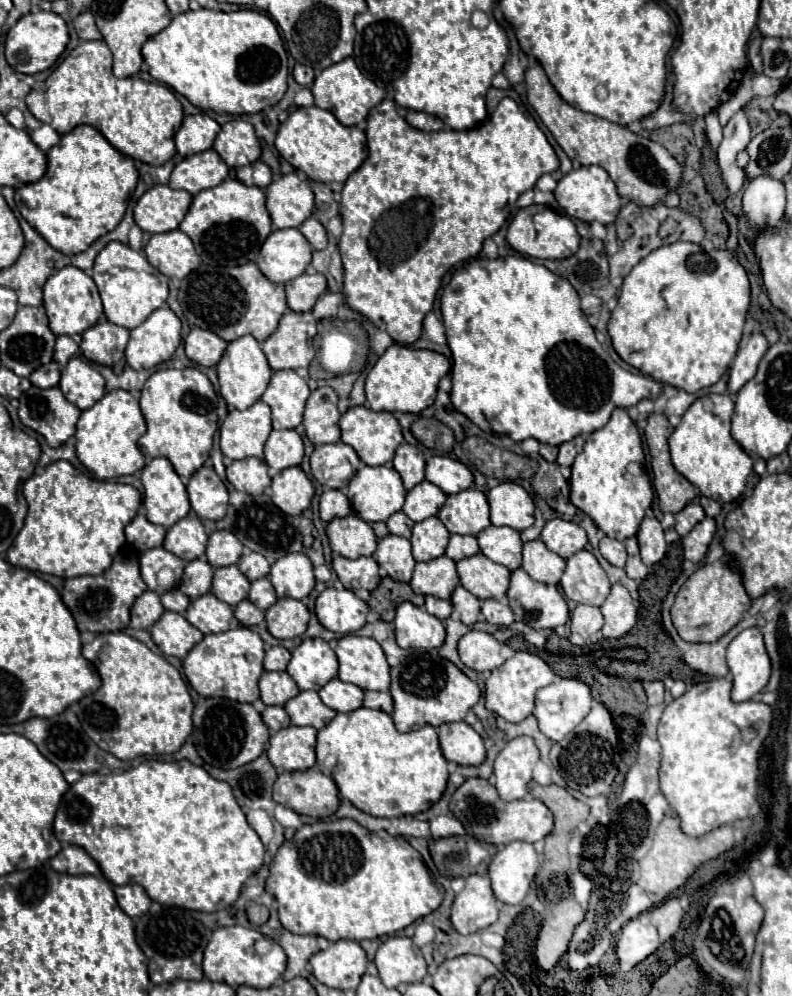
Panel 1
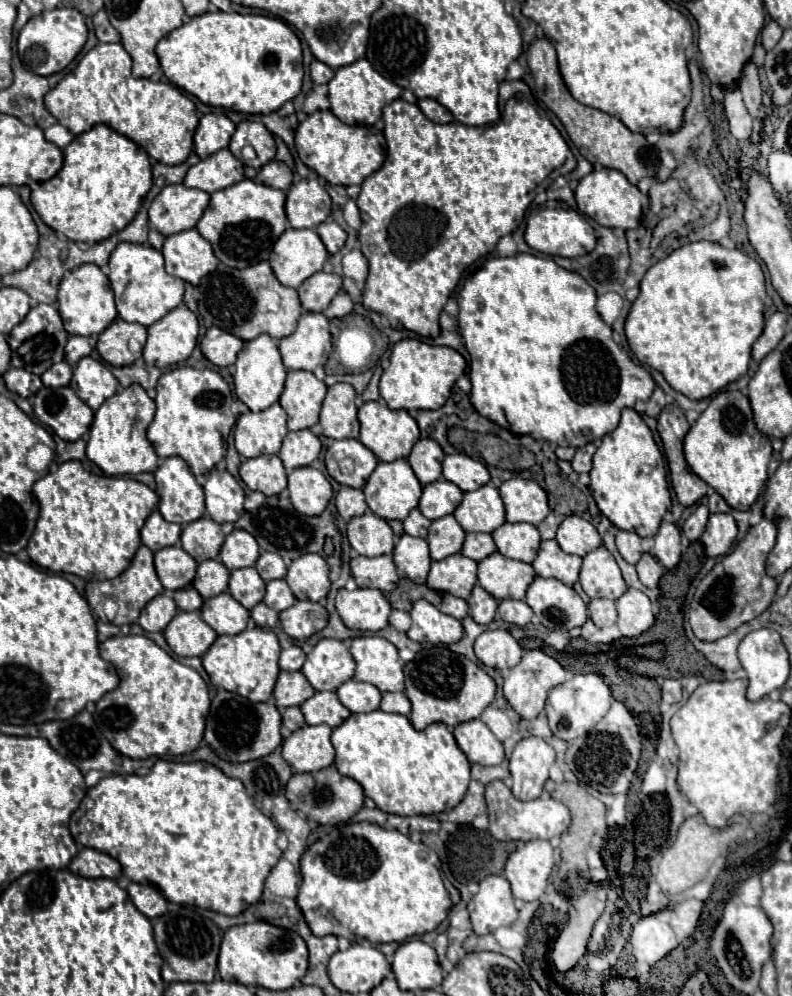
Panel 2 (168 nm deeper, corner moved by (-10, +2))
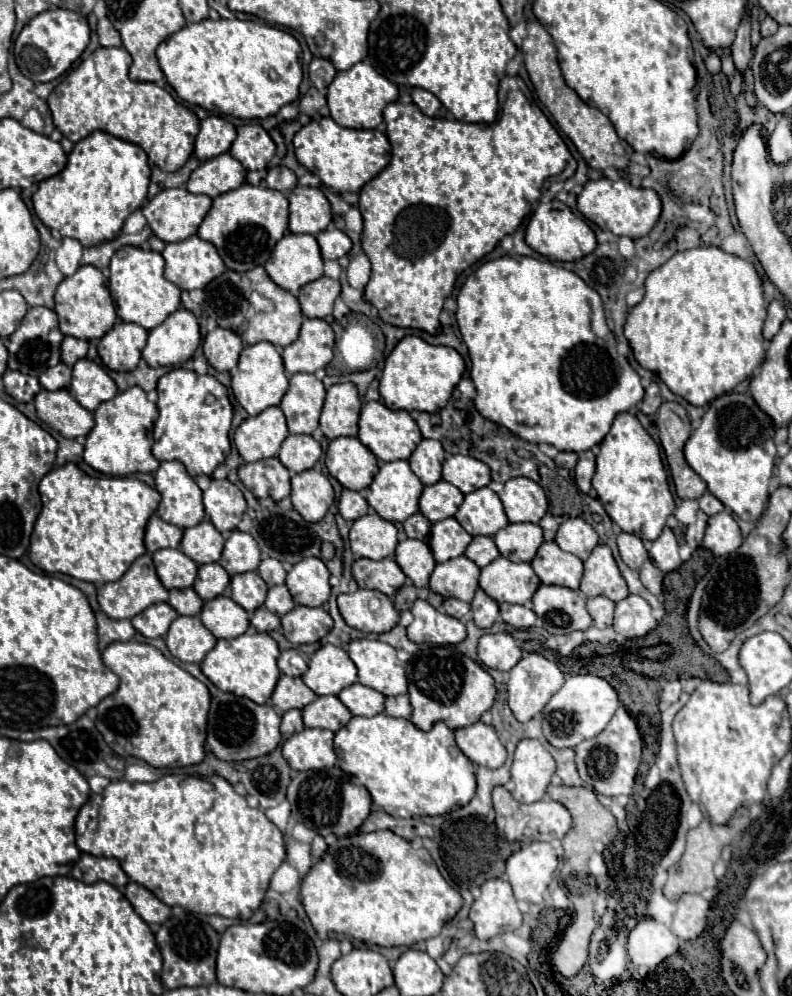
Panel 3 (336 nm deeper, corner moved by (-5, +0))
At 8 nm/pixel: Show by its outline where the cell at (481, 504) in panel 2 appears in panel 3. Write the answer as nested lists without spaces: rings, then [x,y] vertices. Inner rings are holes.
[[[488,486],[466,494],[454,518],[470,536],[494,536],[508,524],[498,494]]]

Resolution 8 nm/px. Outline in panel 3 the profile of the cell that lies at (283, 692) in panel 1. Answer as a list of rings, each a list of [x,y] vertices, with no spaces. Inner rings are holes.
[[[282,674],[274,694],[272,694],[272,706],[278,712],[288,712],[292,708],[304,708],[306,704],[314,702],[316,694],[302,682],[302,678],[292,678]]]

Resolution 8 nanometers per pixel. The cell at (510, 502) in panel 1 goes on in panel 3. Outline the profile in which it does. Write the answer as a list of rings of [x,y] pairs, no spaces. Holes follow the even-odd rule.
[[[512,478],[498,494],[510,522],[538,522],[546,510],[548,500],[540,484],[530,478]]]

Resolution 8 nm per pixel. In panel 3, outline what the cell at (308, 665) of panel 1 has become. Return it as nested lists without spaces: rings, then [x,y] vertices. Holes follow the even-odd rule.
[[[324,644],[312,654],[302,680],[316,694],[338,694],[356,682],[356,666],[344,648]]]

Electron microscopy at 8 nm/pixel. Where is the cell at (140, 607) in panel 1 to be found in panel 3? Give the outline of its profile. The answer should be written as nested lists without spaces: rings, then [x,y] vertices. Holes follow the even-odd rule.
[[[158,602],[154,606],[148,606],[138,616],[134,616],[132,626],[146,638],[160,638],[168,632],[168,626],[172,624],[172,620],[176,620],[176,616],[178,612],[170,604]]]

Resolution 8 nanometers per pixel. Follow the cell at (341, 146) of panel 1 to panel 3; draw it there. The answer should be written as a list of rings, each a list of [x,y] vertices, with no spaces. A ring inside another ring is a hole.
[[[330,116],[302,126],[294,136],[294,148],[298,162],[336,192],[358,192],[390,160],[390,142],[384,132],[342,128]]]

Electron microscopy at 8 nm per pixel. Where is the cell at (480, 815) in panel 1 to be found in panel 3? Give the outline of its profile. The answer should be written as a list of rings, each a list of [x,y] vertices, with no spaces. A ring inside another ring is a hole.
[[[496,786],[492,790],[492,802],[494,802],[494,812],[496,812],[496,830],[498,836],[504,840],[518,840],[518,842],[536,842],[536,840],[544,840],[550,842],[554,838],[564,838],[564,834],[570,830],[572,824],[572,816],[570,812],[560,804],[554,802],[546,792],[542,796],[542,800],[532,802],[532,804],[518,804],[518,800],[512,798],[512,794],[504,788],[504,786]]]

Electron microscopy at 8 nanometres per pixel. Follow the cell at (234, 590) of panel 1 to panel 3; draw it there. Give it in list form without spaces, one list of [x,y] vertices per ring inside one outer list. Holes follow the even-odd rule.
[[[256,572],[236,574],[230,580],[230,598],[234,598],[234,602],[240,604],[248,614],[252,614],[256,608],[264,604],[266,592],[268,586]]]

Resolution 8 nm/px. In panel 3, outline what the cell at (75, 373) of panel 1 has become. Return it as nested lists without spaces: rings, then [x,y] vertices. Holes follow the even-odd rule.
[[[82,358],[74,364],[70,392],[86,410],[94,412],[102,402],[114,398],[118,390],[102,366]]]

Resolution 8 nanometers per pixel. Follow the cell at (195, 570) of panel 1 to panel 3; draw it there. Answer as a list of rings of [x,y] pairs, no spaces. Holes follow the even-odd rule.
[[[214,562],[214,564],[198,566],[198,576],[192,588],[202,600],[210,600],[210,598],[220,596],[228,584],[230,584],[230,576],[220,564]]]

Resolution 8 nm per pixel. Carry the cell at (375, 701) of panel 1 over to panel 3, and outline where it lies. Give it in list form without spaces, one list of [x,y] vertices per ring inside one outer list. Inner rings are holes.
[[[406,694],[400,696],[388,696],[386,704],[384,704],[384,714],[388,716],[396,716],[396,718],[410,718],[412,714],[412,706]]]

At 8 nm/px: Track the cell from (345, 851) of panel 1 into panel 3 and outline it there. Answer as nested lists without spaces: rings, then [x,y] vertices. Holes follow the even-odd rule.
[[[390,830],[350,834],[338,838],[334,846],[328,846],[322,858],[308,870],[300,888],[304,910],[316,934],[322,940],[346,936],[368,946],[412,946],[416,942],[438,936],[444,924],[460,910],[462,898],[442,878],[428,850],[416,846],[416,841],[408,842]]]

